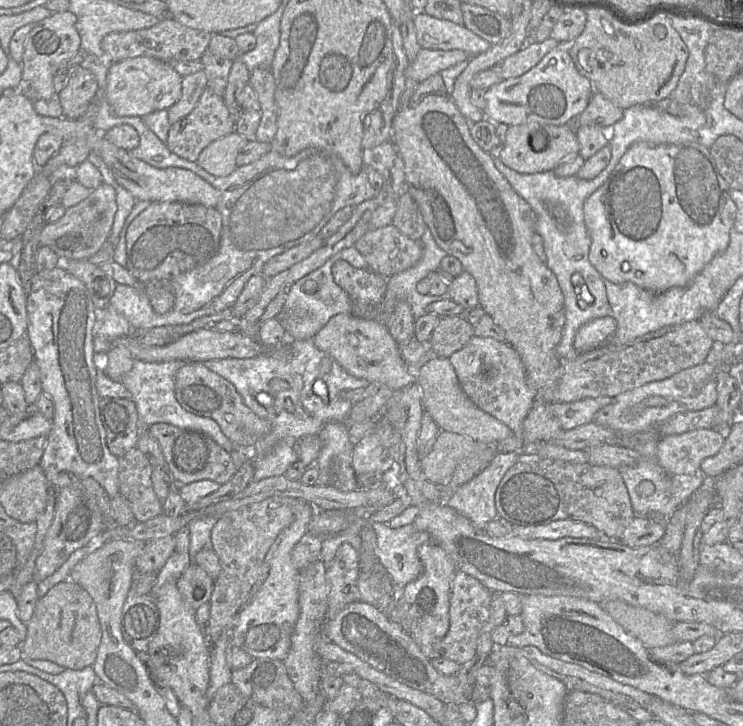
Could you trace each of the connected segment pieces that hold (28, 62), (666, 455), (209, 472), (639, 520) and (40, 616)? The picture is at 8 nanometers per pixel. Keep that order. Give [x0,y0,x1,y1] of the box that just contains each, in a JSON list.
[[22,11,81,100],[655,429,725,475],[147,423,237,485],[618,516,665,548],[22,580,101,669]]

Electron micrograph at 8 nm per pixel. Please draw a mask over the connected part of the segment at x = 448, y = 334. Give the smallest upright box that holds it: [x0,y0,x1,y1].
[429,316,474,358]

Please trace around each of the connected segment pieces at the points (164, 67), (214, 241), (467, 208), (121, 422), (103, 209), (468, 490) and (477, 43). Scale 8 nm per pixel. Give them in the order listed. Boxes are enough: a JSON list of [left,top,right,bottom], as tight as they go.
[[105,57,183,117],[126,202,222,313],[392,73,565,443],[99,397,140,457],[38,182,116,260],[445,452,518,529],[414,12,491,57]]

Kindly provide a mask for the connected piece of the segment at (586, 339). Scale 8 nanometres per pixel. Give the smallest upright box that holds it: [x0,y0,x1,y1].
[573,315,617,354]

